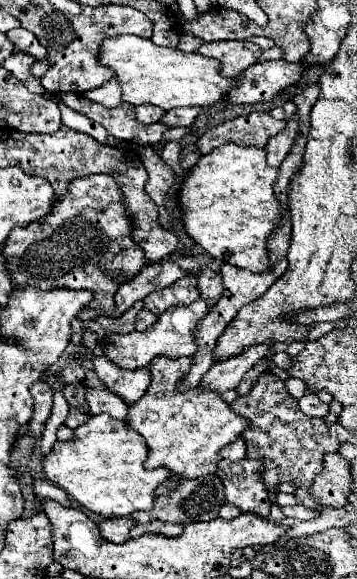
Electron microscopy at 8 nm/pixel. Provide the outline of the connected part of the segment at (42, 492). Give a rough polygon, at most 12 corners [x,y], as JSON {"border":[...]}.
{"border":[[46,479],[34,481],[38,499],[54,499],[60,505],[70,505],[68,495]]}

